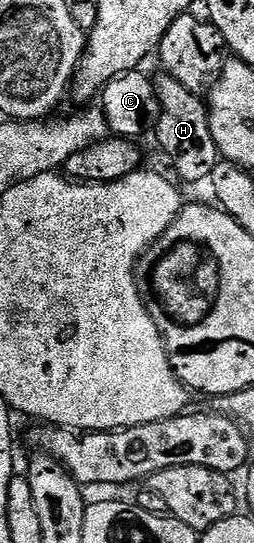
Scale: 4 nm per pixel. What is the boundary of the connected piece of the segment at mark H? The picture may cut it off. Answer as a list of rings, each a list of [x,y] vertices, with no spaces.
[[[159,72],[153,78],[157,94],[161,100],[161,116],[153,131],[153,138],[171,157],[175,170],[187,182],[206,183],[211,177],[213,168],[220,162],[221,155],[213,140],[213,132],[209,128],[207,104],[196,91],[185,88],[174,76]]]

